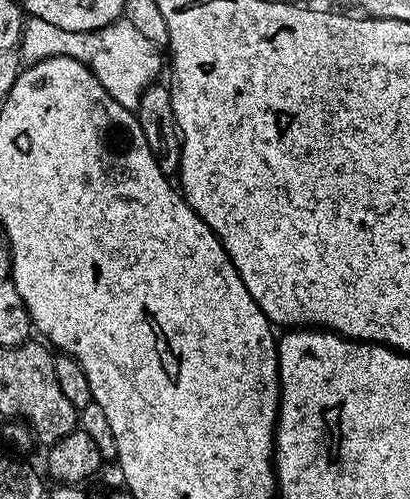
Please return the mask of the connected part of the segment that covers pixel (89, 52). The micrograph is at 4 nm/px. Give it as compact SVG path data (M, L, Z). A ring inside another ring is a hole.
M28 17L23 28L23 39L19 42L20 55L28 59L38 60L52 58L54 54L64 54L84 62L89 69L101 80L101 88L117 100L125 109L138 111L141 92L156 81L159 69L164 69L165 58L161 55L160 47L153 44L133 28L126 20L111 22L100 30L89 32L65 32L65 28L57 28L57 24L49 24L40 18Z

